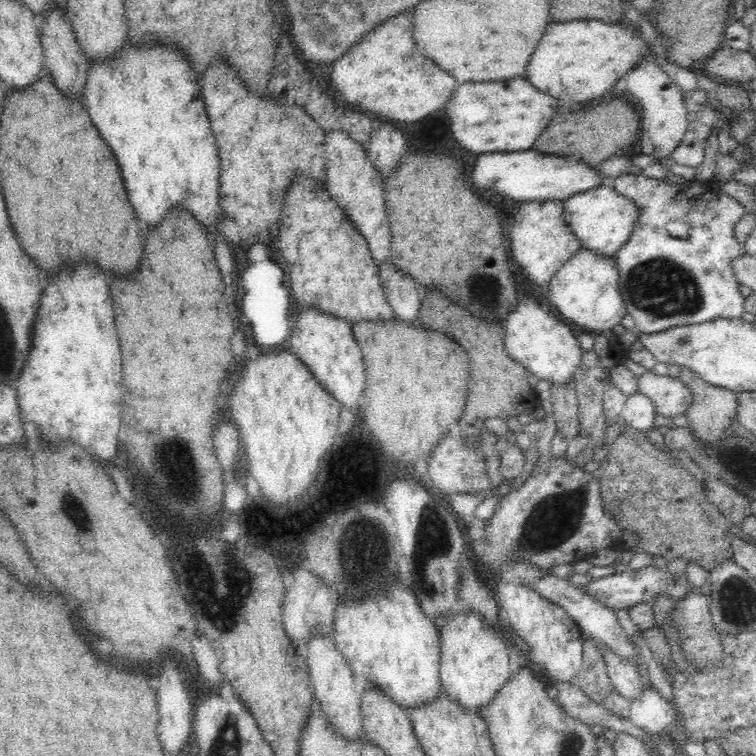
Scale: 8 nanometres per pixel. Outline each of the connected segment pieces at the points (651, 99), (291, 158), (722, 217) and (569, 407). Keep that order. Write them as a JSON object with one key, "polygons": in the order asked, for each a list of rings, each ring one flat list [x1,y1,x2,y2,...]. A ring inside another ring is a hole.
{"polygons":[[[646,53,642,59,638,59,623,76,621,83,628,93,628,98,640,112,642,152,655,159,670,155,686,132,688,124,688,109,682,89,668,77,651,53]],[[214,62,212,68,206,70,208,74,202,76,201,96,206,106,206,114,212,126,212,132,218,146,218,160,220,160,220,206,228,220,238,224,240,245,253,246,260,243,272,247,272,242,279,236,281,230,282,208,284,198,294,176,311,178,317,188,326,188,326,157,325,132,297,106,278,106,269,97,258,98,253,92,243,87,235,76,232,66,225,62]],[[632,171,630,173,622,174,622,176,618,176,612,183,612,187,620,196,624,196,631,200,638,209,638,218,636,218,634,228,632,228,632,232,630,232,630,238,628,238,626,244,611,257,612,265,616,267,615,269,618,273,618,293,622,295,622,303,626,309,626,314,632,316,635,326,646,334,656,334,667,328,678,325,693,325,709,320,716,320,718,318,741,318,742,313,745,311,745,298,740,294,738,290,740,285,736,283,737,278,734,278,734,273,732,273,732,258,738,258,738,256,746,254,745,244,738,243,736,238,734,238,735,224,747,214,746,207,732,197,720,193,718,188,719,183,716,183,715,179,710,181,693,179,690,182,674,184,666,183,665,181,662,181,662,179,646,178,646,176,638,174,638,172],[671,221,682,221,686,223,688,225,688,236,686,236,686,238,670,236,666,231,666,225]],[[573,380,564,386,552,386,551,402,556,433,562,434,566,443,572,442,580,432,579,408]]]}

